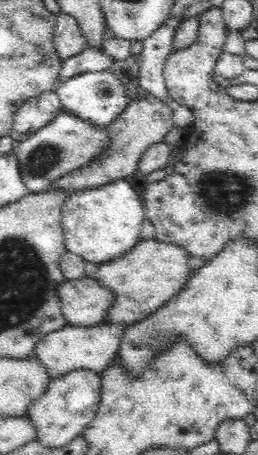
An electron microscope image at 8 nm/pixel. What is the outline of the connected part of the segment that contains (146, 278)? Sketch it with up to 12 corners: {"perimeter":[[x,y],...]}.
{"perimeter":[[141,239],[98,266],[103,322],[130,326],[189,282],[181,245]]}

